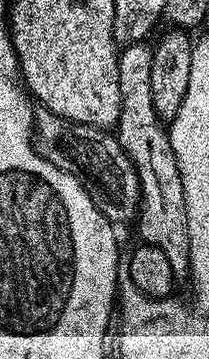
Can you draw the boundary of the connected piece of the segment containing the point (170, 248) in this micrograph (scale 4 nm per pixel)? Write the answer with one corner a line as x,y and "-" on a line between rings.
136,42
133,46
123,47
119,55
118,88
122,104
114,133
136,169
136,175
140,177
138,213
134,218
136,230
140,233
139,241
159,248
166,255
166,260
170,260
170,268
174,268
177,279
184,280
188,278
190,264
186,196
165,123
161,122
158,112
154,112
154,99
150,92
152,46

